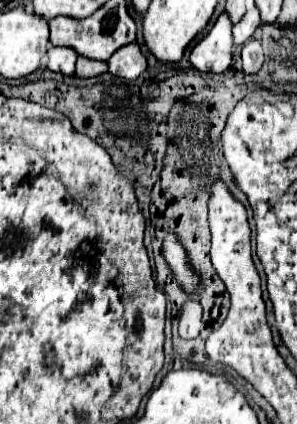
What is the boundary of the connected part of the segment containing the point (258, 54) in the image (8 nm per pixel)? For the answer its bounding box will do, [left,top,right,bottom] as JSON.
[241,40,263,74]

